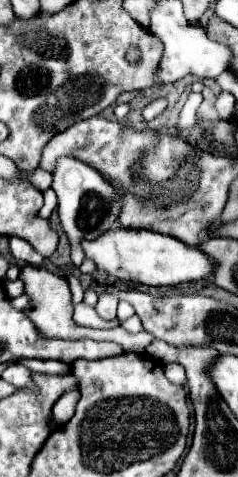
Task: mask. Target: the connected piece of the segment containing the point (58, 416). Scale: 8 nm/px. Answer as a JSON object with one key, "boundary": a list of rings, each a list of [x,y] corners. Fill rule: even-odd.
{"boundary":[[[70,389],[70,391],[66,391],[56,403],[54,403],[54,421],[58,423],[58,425],[64,425],[64,423],[68,423],[68,419],[74,415],[74,409],[76,409],[76,403],[78,403],[78,399],[80,399],[80,393],[76,391],[76,389]]]}

